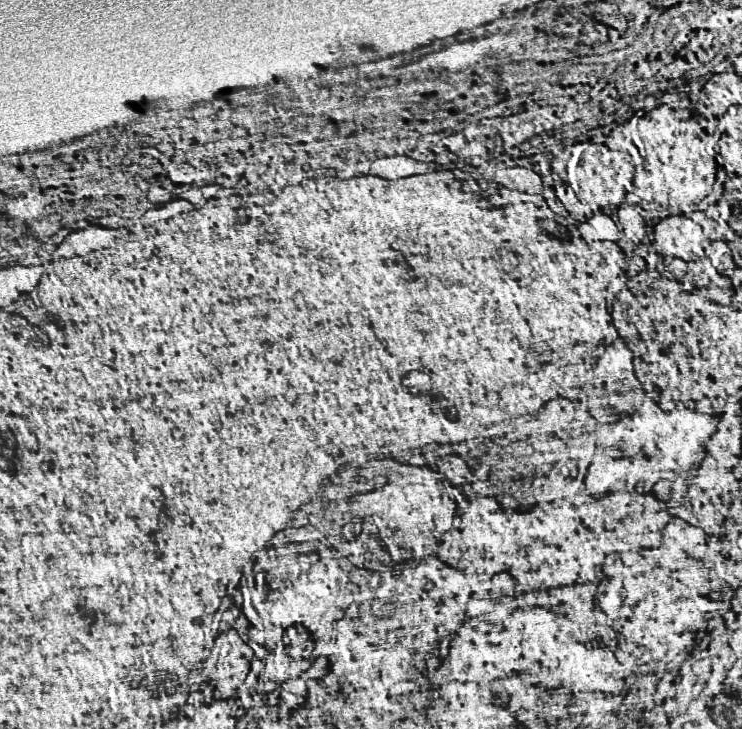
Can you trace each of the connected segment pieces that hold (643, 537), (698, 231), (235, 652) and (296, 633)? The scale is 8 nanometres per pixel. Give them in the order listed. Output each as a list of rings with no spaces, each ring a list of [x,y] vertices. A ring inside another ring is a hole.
[[[641,495],[629,505],[625,519],[615,527],[617,539],[633,549],[657,547],[663,539],[663,531],[671,515],[661,499],[653,495]]]
[[[669,215],[655,225],[655,243],[667,259],[693,263],[703,257],[703,229],[687,215]]]
[[[227,629],[219,633],[203,663],[203,675],[207,679],[213,679],[215,687],[201,689],[203,691],[201,701],[235,697],[251,671],[249,667],[251,657],[253,651],[237,629]]]
[[[289,625],[283,639],[289,655],[293,657],[311,657],[315,653],[315,647],[319,643],[319,637],[315,631],[303,627],[303,625]]]

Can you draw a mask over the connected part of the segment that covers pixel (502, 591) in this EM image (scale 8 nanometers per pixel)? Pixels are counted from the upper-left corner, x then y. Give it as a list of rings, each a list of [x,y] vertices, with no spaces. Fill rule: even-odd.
[[[501,573],[501,575],[493,577],[491,583],[489,583],[489,589],[487,589],[487,597],[491,601],[499,601],[503,597],[517,597],[521,593],[523,593],[521,583],[517,583],[517,579],[513,579],[507,573]]]

